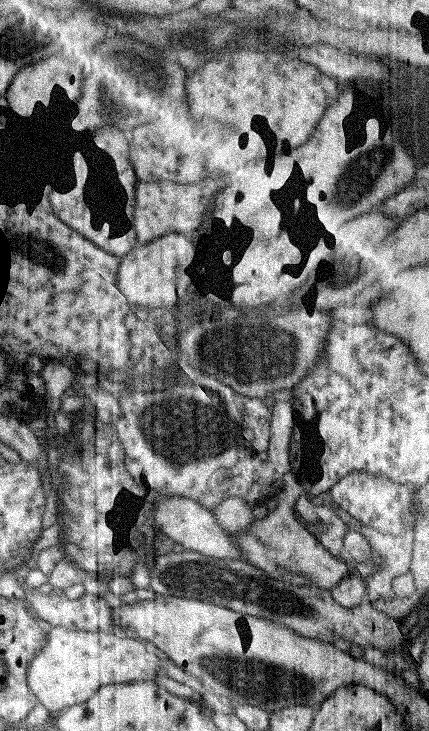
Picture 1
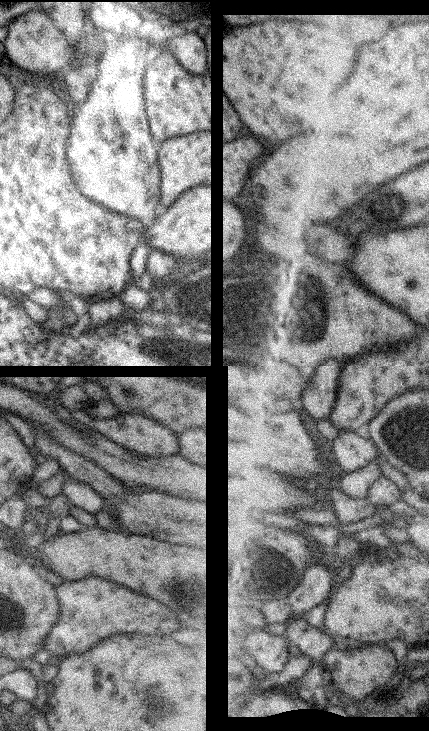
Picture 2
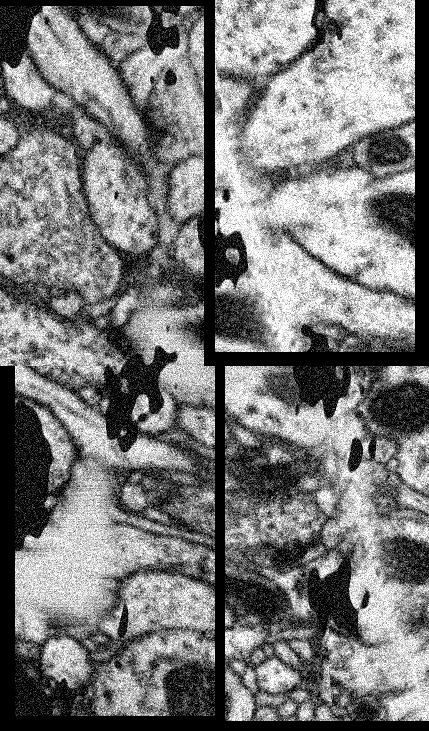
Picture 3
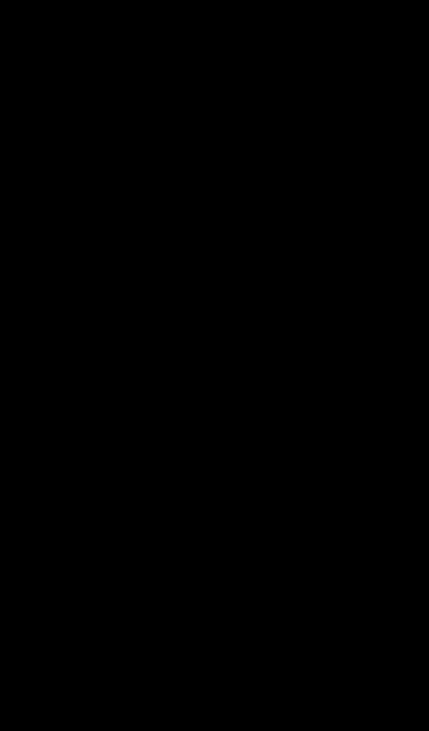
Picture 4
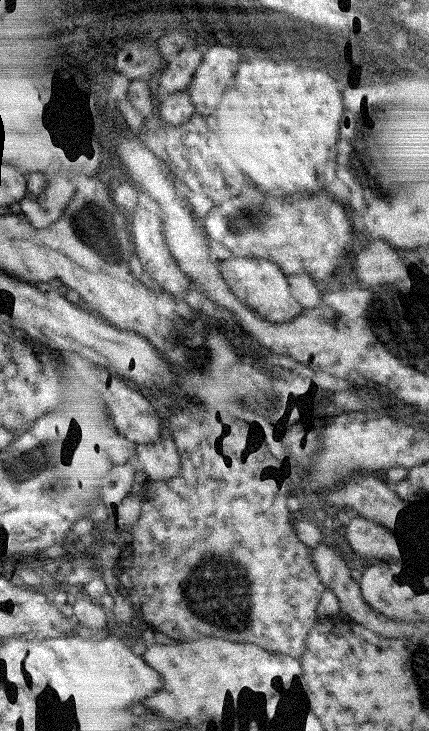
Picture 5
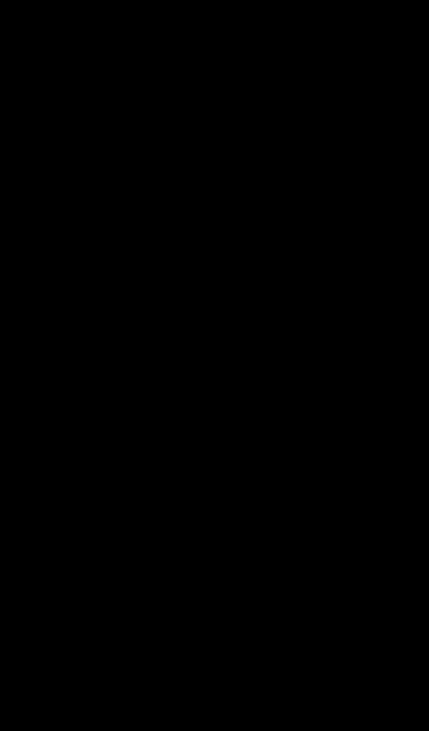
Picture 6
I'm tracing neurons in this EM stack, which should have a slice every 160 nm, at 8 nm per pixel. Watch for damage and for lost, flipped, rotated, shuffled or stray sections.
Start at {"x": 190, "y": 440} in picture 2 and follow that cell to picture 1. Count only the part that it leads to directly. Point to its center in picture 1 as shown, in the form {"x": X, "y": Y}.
{"x": 234, "y": 515}

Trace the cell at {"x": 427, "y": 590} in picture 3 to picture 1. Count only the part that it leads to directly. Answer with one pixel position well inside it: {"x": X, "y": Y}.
{"x": 352, "y": 720}

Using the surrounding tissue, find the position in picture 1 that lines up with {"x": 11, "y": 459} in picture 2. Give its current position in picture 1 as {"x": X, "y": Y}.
{"x": 32, "y": 514}

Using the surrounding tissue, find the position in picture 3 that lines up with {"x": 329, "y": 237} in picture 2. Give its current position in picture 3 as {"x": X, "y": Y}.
{"x": 297, "y": 197}

